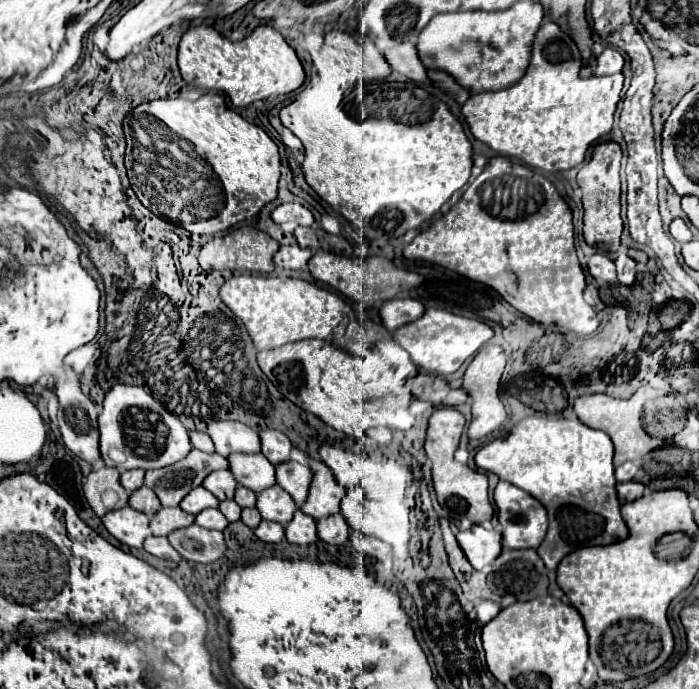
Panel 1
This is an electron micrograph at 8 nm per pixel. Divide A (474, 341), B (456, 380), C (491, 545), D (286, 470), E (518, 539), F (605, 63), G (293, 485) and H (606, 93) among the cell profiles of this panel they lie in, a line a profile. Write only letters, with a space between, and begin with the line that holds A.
A
B
C
D G
E
F
H

